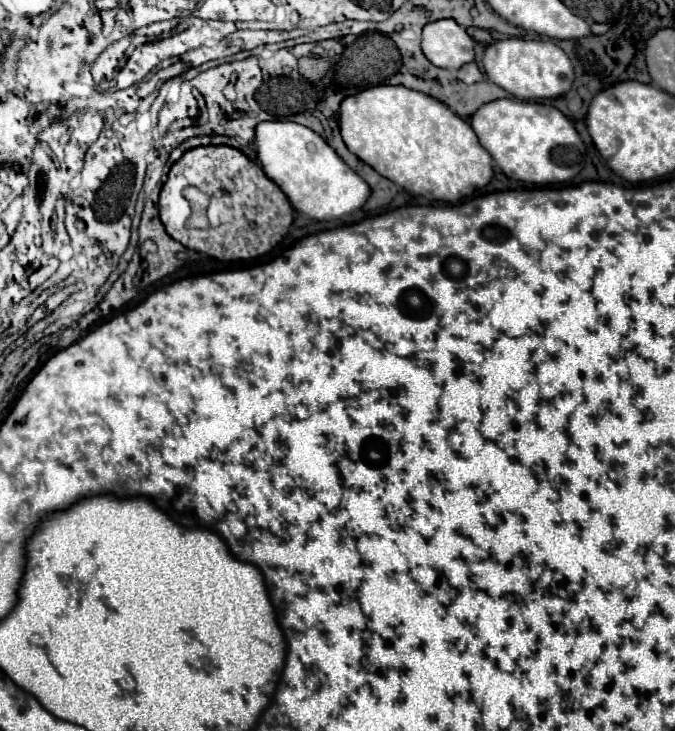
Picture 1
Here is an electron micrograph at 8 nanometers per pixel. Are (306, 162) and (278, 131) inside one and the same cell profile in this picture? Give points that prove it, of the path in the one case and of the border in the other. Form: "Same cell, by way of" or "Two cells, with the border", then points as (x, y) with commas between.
Same cell, by way of (291, 150)

